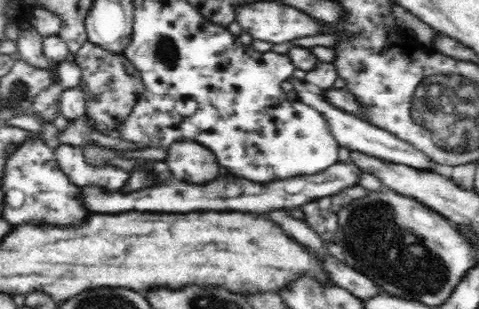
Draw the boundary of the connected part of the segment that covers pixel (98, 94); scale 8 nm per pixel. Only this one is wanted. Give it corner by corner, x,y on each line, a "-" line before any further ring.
90,41
85,42
72,59
82,69
82,81
86,83
85,117
88,123
102,134
115,136
144,90
140,73
125,55
110,53

